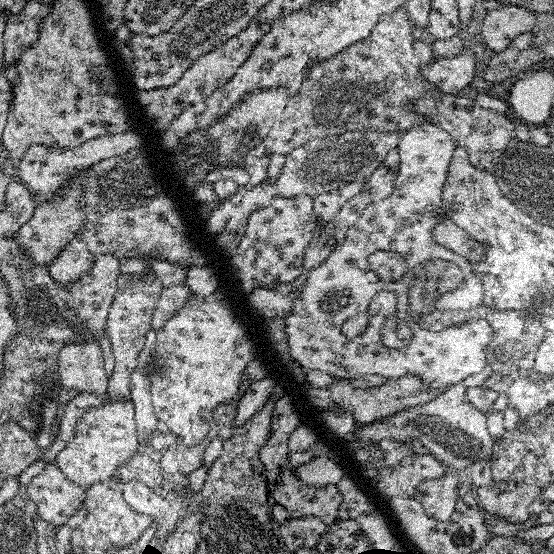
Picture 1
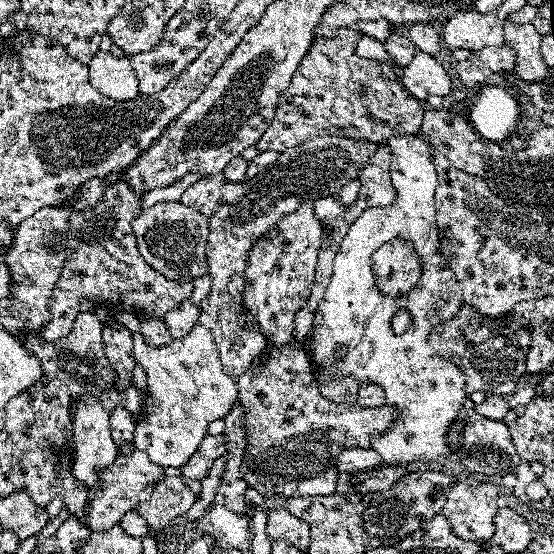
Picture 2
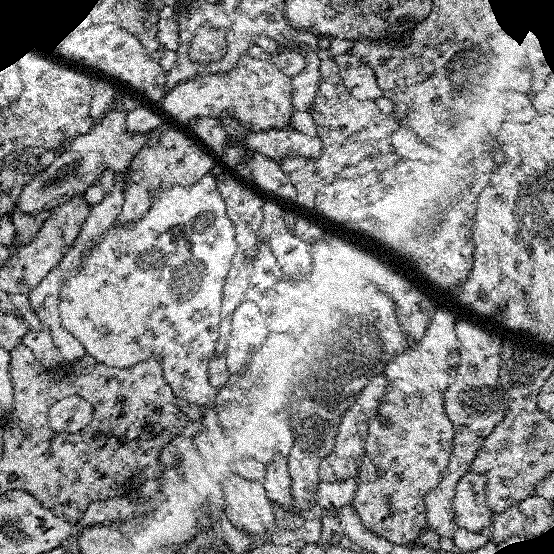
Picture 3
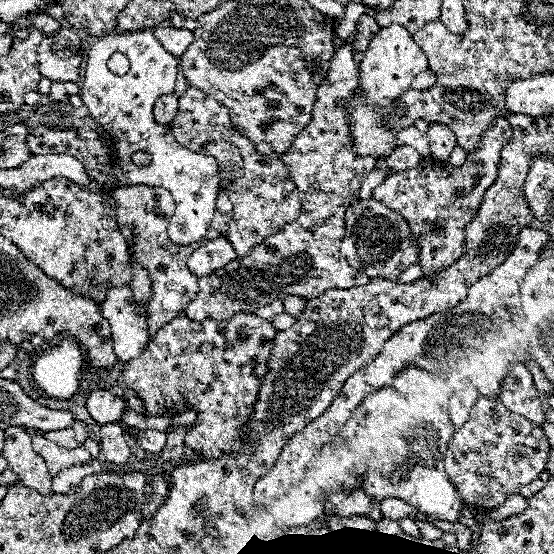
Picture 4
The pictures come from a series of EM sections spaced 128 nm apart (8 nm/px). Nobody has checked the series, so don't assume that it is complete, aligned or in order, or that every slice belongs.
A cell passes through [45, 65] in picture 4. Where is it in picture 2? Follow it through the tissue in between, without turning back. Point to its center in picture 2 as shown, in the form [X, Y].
[488, 451]

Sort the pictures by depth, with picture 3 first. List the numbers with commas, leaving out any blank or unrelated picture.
3, 1, 2, 4

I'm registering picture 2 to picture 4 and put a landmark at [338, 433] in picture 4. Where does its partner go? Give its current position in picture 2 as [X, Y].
[211, 45]

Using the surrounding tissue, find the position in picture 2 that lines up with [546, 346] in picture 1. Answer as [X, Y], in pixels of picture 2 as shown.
[536, 352]

